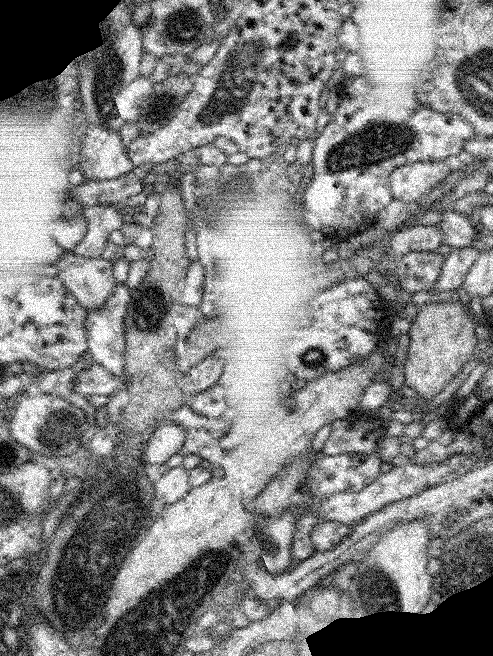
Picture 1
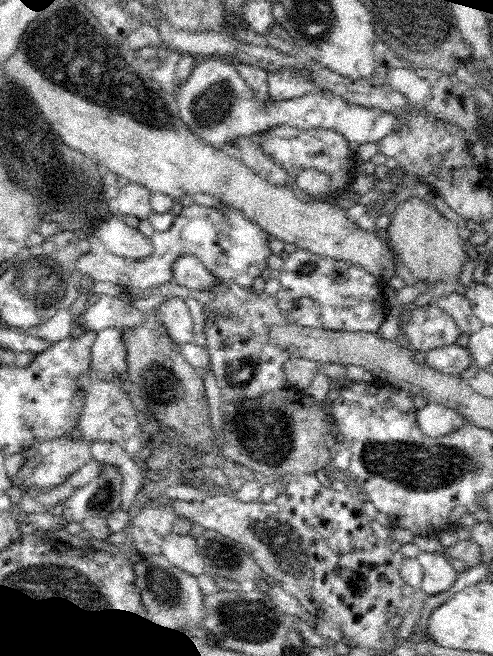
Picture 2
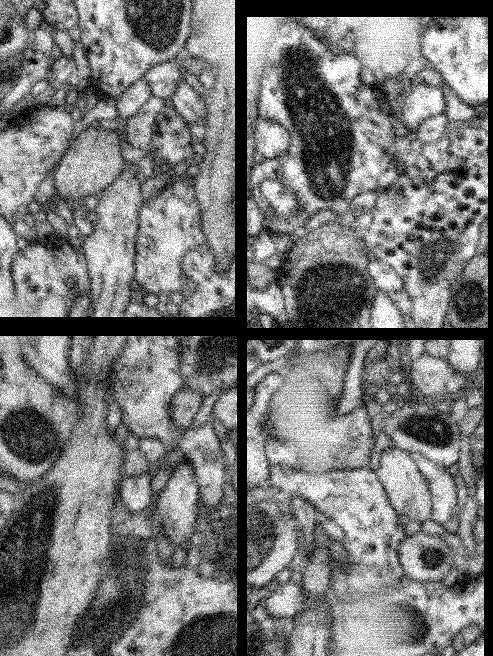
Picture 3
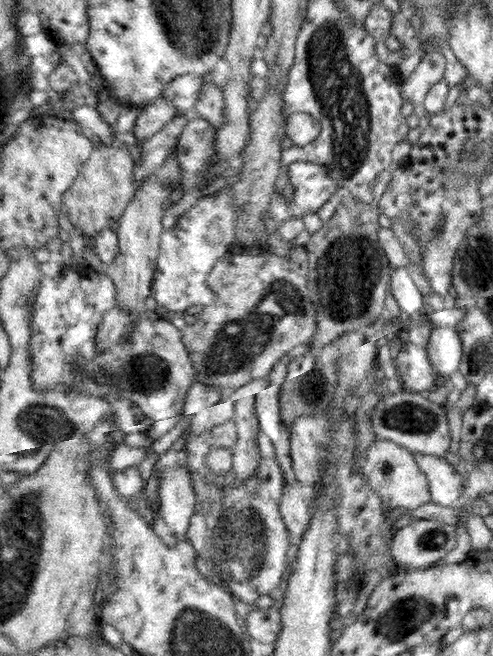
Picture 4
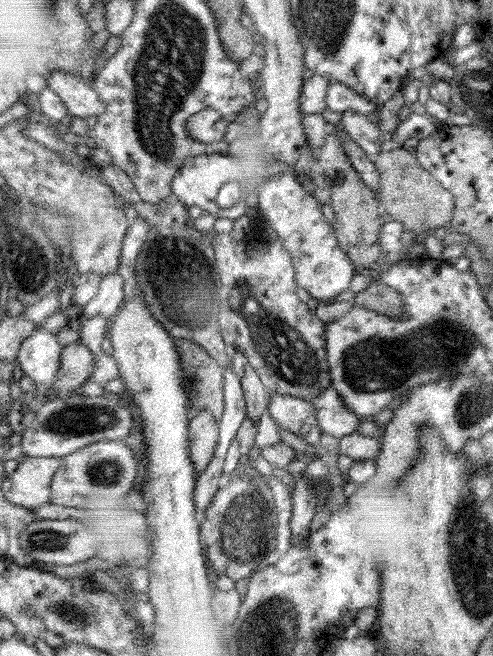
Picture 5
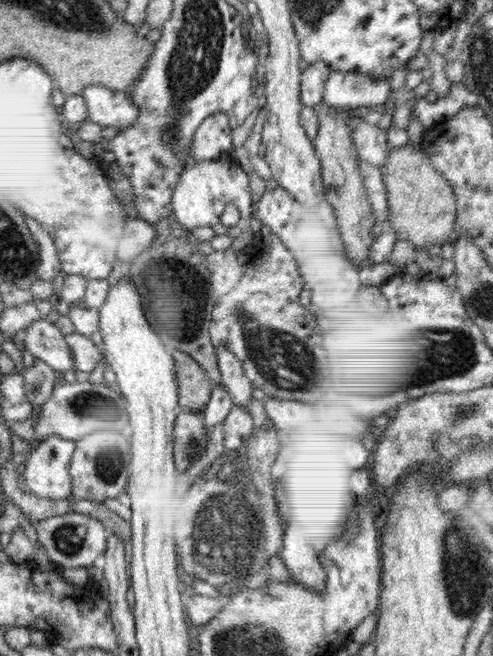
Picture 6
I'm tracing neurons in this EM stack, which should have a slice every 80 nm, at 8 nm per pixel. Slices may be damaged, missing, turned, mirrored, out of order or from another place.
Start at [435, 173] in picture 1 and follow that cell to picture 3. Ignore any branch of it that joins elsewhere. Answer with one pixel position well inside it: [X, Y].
[271, 140]

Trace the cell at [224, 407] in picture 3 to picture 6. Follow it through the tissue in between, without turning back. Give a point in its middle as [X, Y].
[295, 419]

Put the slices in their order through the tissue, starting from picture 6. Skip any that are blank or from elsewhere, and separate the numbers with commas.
6, 5, 4, 3, 2, 1

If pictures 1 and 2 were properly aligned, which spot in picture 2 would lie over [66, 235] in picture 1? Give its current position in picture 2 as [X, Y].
[89, 472]

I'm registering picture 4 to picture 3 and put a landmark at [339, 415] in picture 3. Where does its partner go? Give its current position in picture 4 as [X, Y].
[340, 410]

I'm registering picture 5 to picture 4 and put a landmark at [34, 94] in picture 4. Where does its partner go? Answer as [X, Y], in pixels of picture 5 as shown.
[459, 107]

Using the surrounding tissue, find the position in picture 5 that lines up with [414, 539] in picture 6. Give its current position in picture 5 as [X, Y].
[429, 532]

